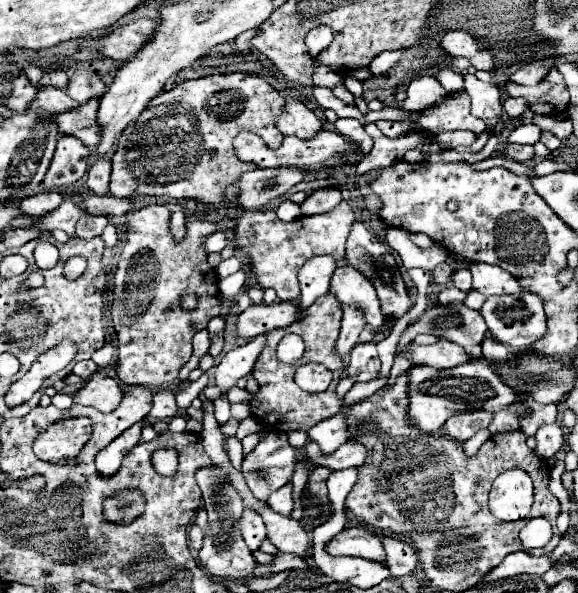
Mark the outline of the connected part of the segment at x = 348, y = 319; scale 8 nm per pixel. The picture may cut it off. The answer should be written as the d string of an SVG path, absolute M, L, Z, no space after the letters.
M354 307L344 309L340 337L338 337L336 347L334 347L334 355L338 359L348 359L352 347L358 343L358 335L364 329L364 325L366 325L366 321L358 309L354 309Z

